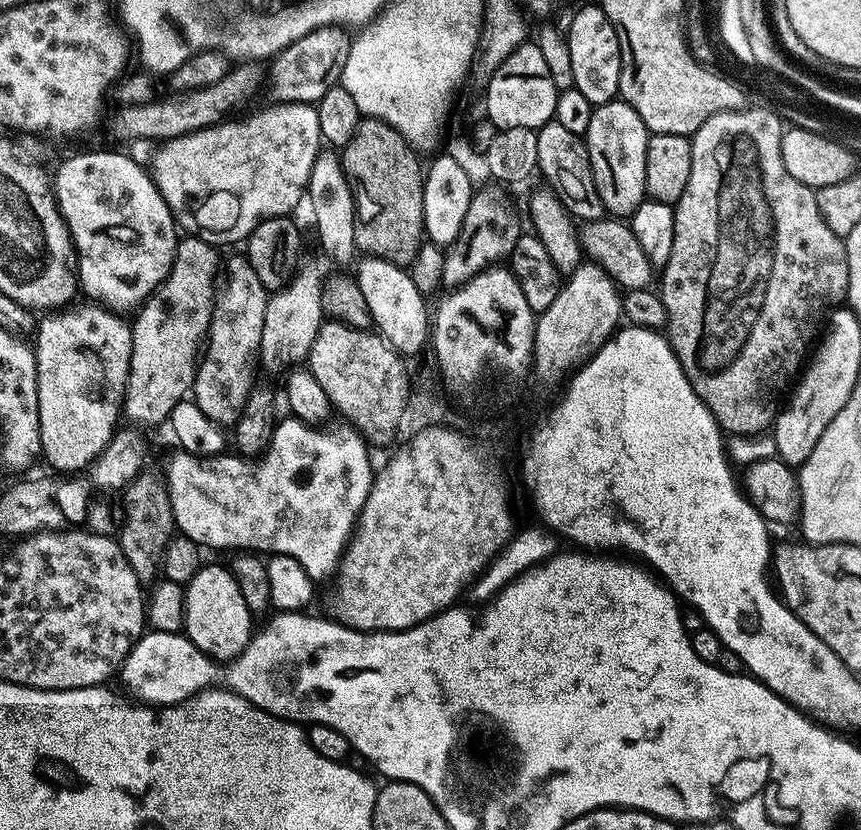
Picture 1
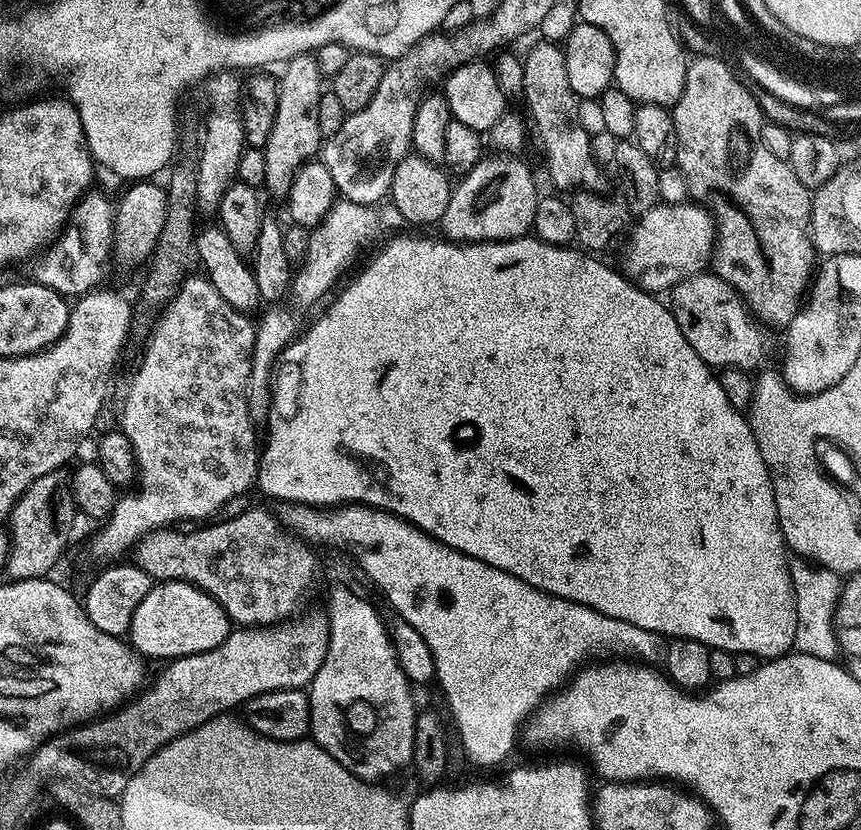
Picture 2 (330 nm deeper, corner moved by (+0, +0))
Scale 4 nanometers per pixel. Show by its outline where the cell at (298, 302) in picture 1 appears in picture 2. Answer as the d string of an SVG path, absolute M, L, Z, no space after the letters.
M312 54L294 56L283 65L284 77L278 80L280 94L274 126L268 141L262 146L266 158L266 176L263 187L272 196L287 197L291 184L301 167L321 151L322 137L318 130L318 102L322 95L322 77L316 57Z

